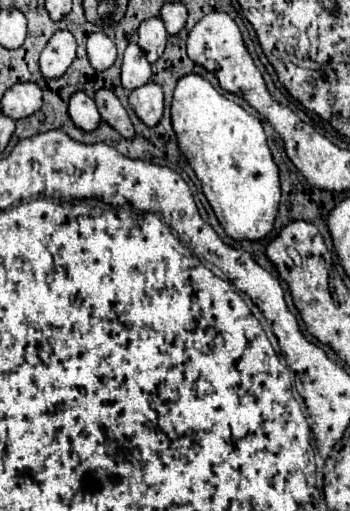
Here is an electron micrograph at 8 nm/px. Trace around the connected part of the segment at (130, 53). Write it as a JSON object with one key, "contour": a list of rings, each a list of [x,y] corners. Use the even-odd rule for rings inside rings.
{"contour":[[[130,44],[122,60],[122,86],[126,90],[136,90],[150,80],[150,62],[138,44]]]}

